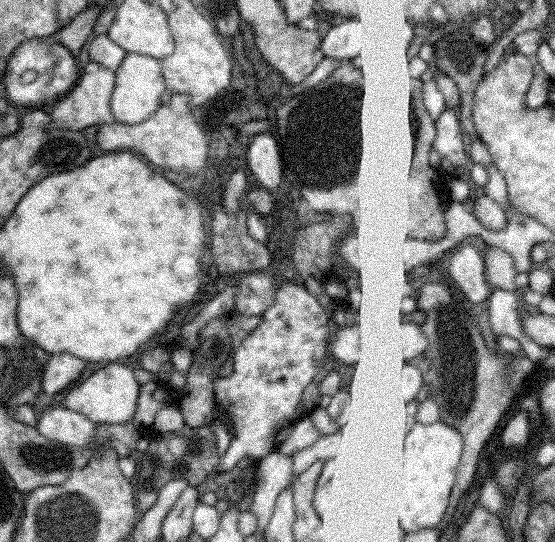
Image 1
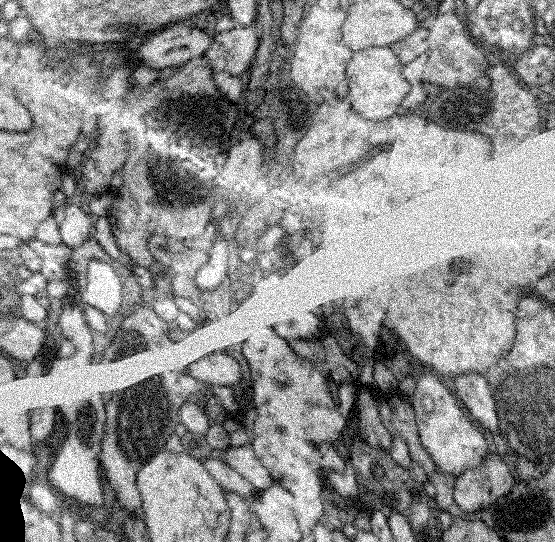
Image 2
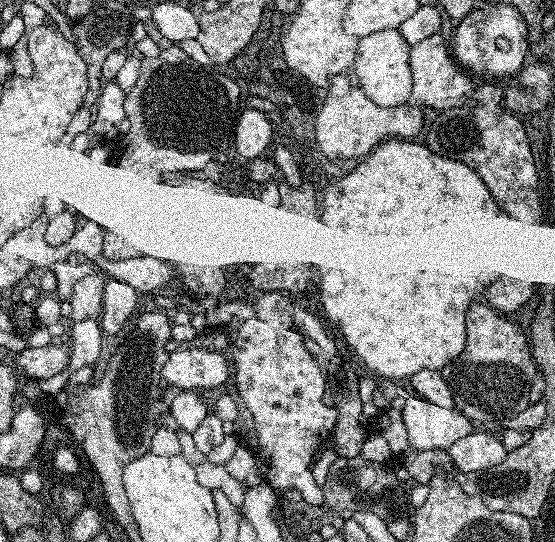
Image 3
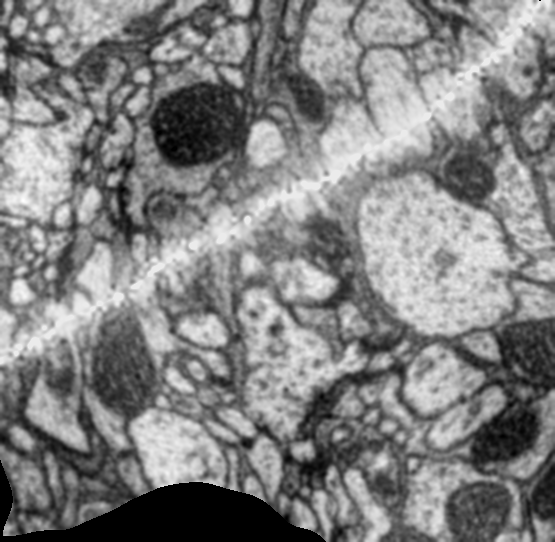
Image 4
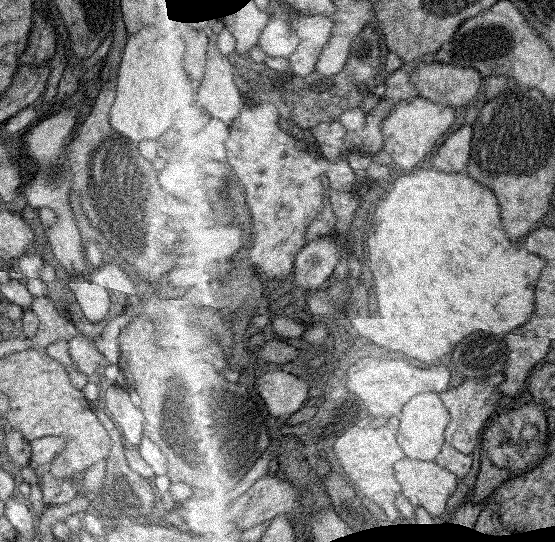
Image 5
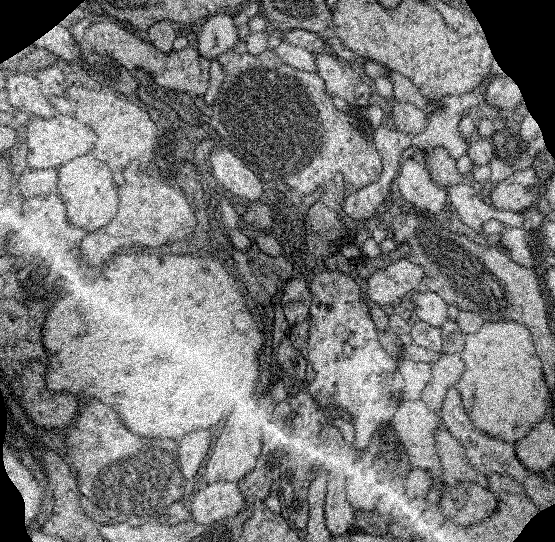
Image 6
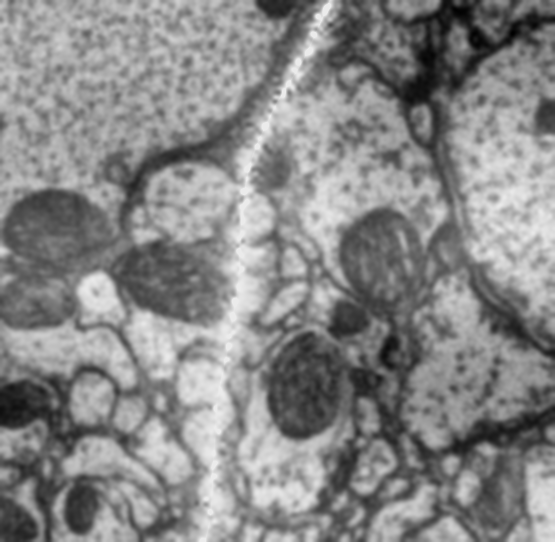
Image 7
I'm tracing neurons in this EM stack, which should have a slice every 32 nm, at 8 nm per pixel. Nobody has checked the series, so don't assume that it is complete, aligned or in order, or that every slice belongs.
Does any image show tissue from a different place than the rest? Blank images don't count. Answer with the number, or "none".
7

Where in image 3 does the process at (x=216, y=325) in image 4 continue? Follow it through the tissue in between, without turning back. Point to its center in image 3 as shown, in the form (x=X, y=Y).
(x=189, y=370)

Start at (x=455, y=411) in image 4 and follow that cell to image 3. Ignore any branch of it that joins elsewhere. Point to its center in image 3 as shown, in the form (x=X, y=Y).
(x=476, y=451)

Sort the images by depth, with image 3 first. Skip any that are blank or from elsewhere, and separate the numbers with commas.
3, 1, 6, 5, 2, 4

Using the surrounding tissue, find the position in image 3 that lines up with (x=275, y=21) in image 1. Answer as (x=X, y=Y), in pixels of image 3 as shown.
(x=240, y=2)

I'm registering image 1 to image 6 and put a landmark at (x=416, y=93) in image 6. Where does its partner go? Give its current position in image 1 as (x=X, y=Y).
(x=505, y=198)

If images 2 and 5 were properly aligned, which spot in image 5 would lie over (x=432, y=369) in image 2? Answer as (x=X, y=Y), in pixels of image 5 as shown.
(x=412, y=172)

